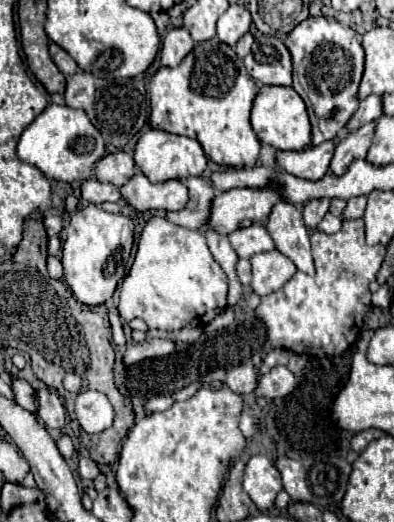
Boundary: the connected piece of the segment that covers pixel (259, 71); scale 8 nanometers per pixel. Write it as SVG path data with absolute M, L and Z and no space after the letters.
M256 35L252 51L244 59L250 79L264 85L292 85L292 59L282 39Z

